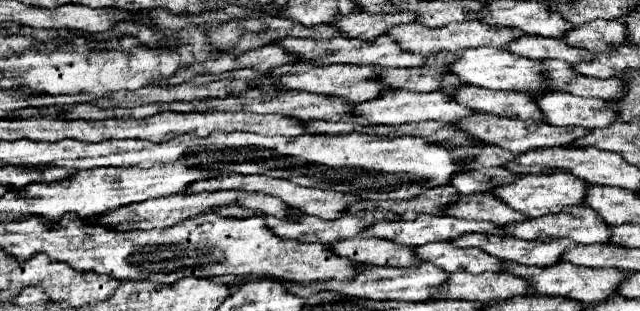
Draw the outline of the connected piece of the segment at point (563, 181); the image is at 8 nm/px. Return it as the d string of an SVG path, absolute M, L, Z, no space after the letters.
M553 172L553 174L523 174L519 178L515 178L509 184L501 184L495 186L491 190L491 194L495 194L495 198L501 198L507 206L511 206L513 210L529 216L529 218L537 218L549 212L561 212L565 206L575 206L583 202L585 196L585 180L579 180L567 172Z

